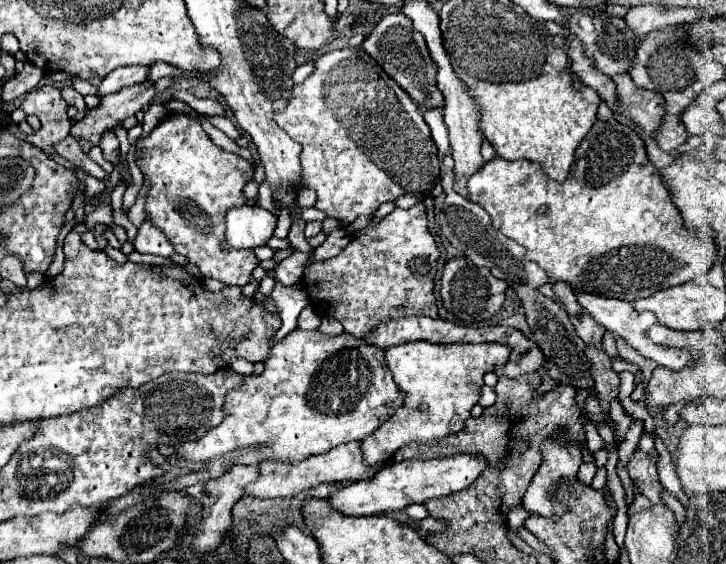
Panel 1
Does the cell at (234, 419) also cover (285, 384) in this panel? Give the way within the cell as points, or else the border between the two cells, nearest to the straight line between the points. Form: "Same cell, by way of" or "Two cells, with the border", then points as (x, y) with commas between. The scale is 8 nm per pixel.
Same cell, by way of (272, 391), (277, 391)

